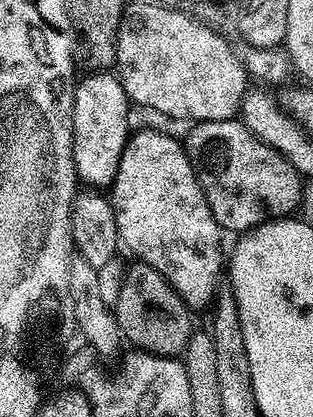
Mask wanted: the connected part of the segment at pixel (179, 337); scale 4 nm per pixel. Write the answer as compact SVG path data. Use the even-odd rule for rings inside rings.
M132 262L132 265L127 265L114 311L121 337L127 343L129 340L133 349L152 352L155 356L179 357L194 331L193 309L176 293L174 286L170 286L170 282L166 282L166 278L162 278L162 274L149 264Z

